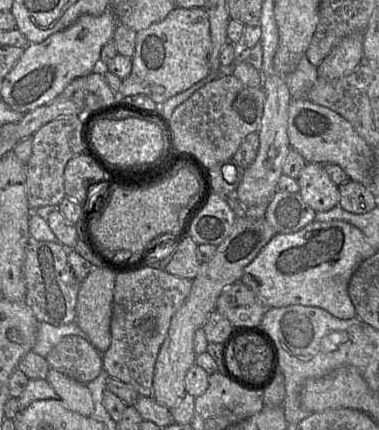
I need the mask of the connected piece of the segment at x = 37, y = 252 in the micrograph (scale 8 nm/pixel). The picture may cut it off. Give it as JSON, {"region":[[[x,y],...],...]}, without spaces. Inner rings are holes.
{"region":[[[30,241],[24,261],[26,304],[38,322],[63,326],[75,322],[80,282],[68,261],[68,249],[58,241]]]}

